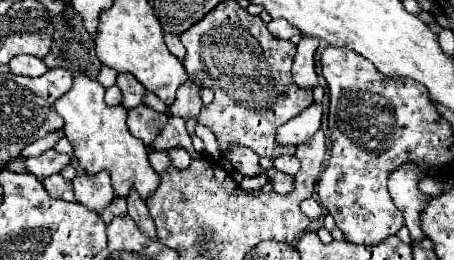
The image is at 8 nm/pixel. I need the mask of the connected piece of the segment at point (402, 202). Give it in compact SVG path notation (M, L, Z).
M407 163L401 165L391 177L389 177L389 191L397 205L397 209L403 213L405 227L409 229L411 241L423 241L425 233L421 231L421 211L425 209L425 203L429 203L429 197L423 195L417 187L421 179L421 173L415 165Z

